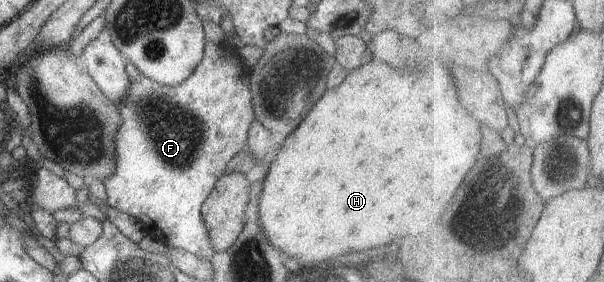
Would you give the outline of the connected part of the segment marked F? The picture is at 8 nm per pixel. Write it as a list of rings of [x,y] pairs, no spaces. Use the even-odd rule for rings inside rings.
[[[208,41],[205,44],[204,56],[194,69],[194,72],[186,80],[174,86],[166,86],[157,83],[144,75],[137,79],[131,79],[125,97],[121,100],[121,103],[117,104],[117,108],[121,112],[122,122],[119,124],[115,134],[115,170],[107,176],[107,179],[103,180],[107,193],[106,204],[109,207],[126,212],[128,216],[132,216],[134,220],[137,220],[147,239],[155,241],[158,245],[162,243],[168,247],[174,247],[175,249],[184,249],[206,260],[210,260],[211,256],[216,254],[216,252],[212,248],[207,226],[202,218],[202,203],[212,192],[216,181],[226,173],[228,162],[230,162],[242,148],[248,145],[249,128],[255,119],[255,110],[251,103],[252,95],[249,85],[250,70],[248,70],[248,67],[241,61],[236,51],[235,47],[226,42],[217,44]]]

